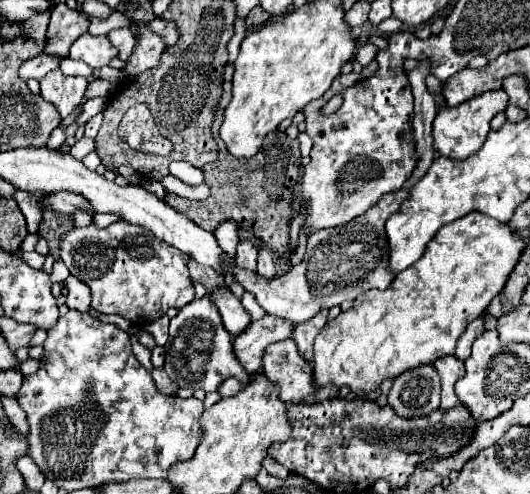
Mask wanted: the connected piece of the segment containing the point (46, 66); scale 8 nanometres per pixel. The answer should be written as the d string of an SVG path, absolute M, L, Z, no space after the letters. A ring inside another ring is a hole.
M41 53L29 61L25 61L19 69L19 75L23 79L29 79L29 77L35 77L35 79L41 79L43 75L47 75L49 71L57 69L61 63L61 57L51 57L47 53Z

